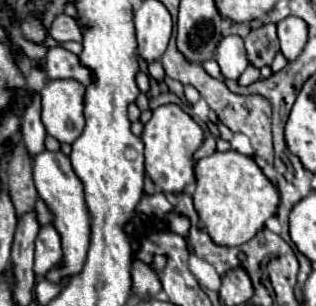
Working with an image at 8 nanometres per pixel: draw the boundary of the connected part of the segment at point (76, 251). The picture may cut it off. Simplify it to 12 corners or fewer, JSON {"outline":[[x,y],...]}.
{"outline":[[61,151],[33,159],[33,179],[61,237],[51,283],[81,273],[91,217]]}

